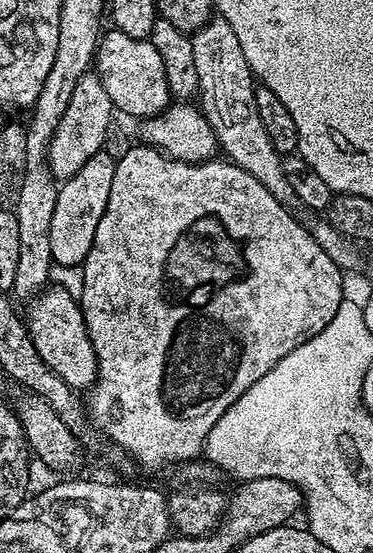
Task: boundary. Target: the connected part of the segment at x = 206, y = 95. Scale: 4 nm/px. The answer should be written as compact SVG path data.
M212 17L204 27L193 32L191 44L199 82L197 99L203 116L217 137L219 151L230 162L245 169L245 173L253 173L253 177L257 177L257 181L261 181L261 185L265 185L265 189L269 189L277 201L284 205L294 204L296 198L293 185L289 185L283 168L284 156L274 148L257 113L254 101L257 80L251 73L249 61L245 61L237 33L233 33L233 25L229 25L225 18Z

